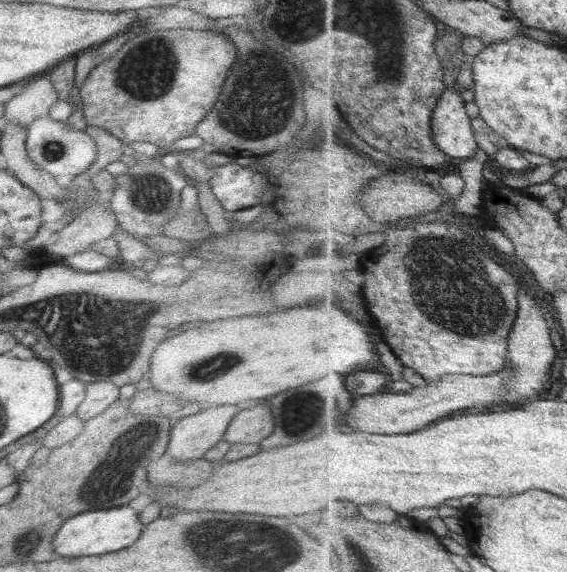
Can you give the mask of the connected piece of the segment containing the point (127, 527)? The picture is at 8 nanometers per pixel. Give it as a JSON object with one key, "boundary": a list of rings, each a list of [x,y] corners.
{"boundary":[[[129,505],[121,508],[105,508],[89,510],[77,513],[65,520],[61,528],[53,538],[53,550],[63,556],[94,556],[103,555],[109,552],[117,552],[121,548],[127,548],[129,544],[137,542],[145,525],[139,520],[139,515],[135,509]]]}

